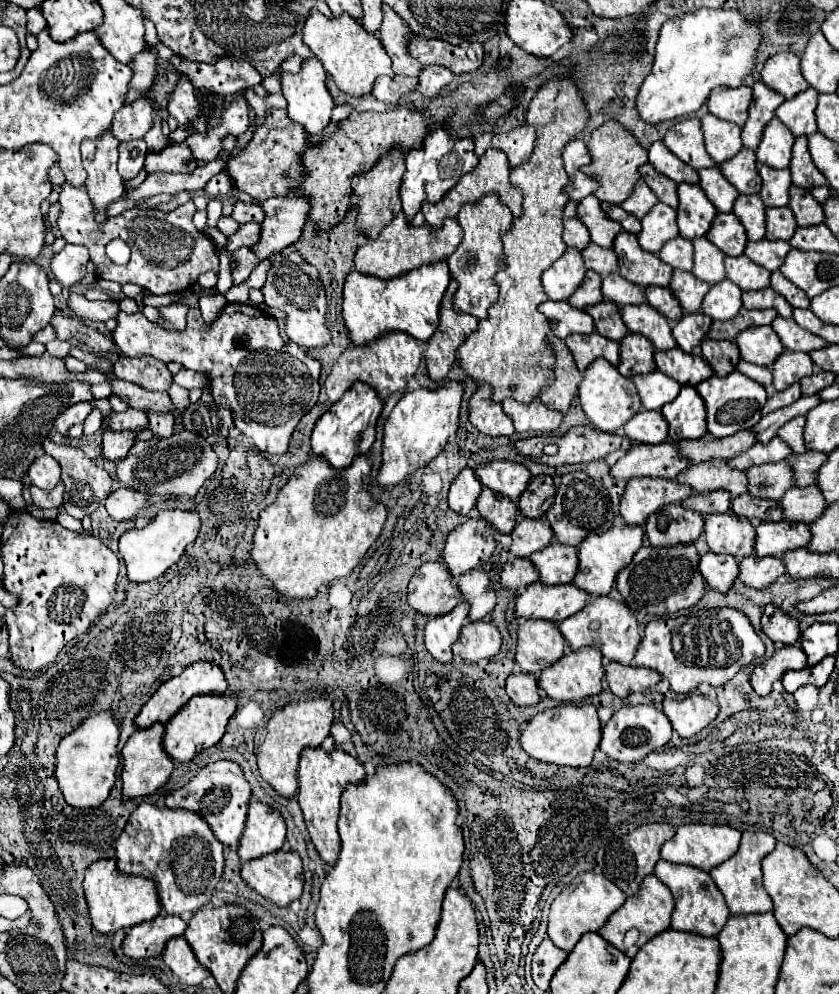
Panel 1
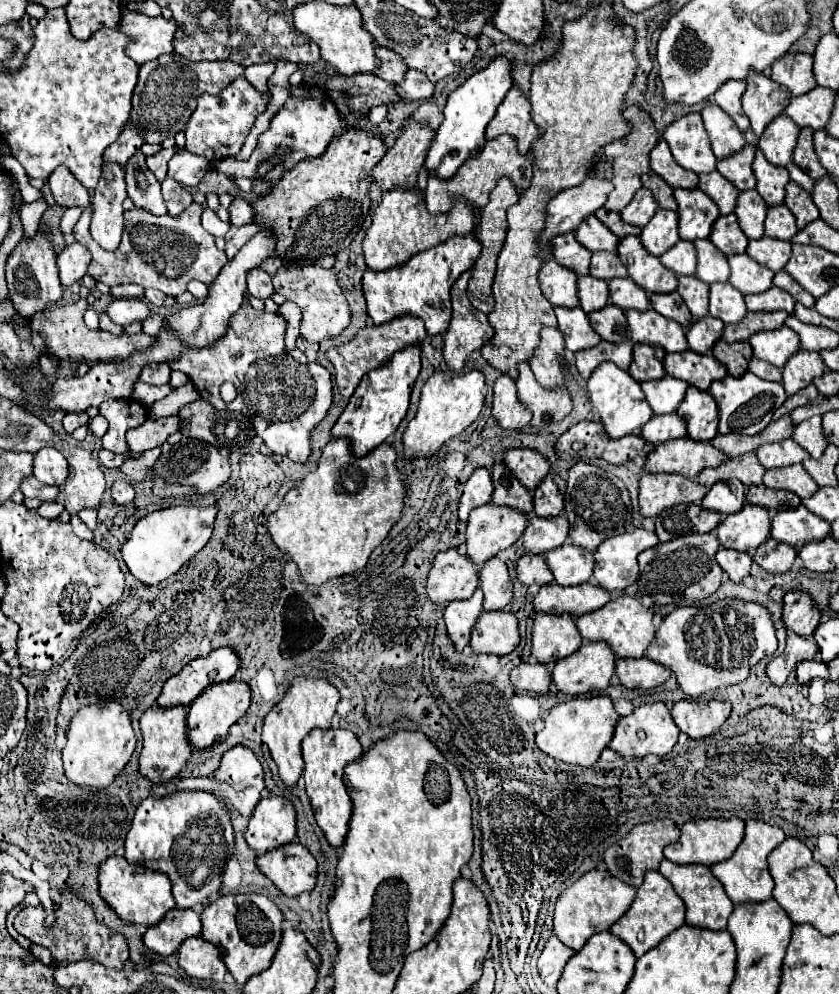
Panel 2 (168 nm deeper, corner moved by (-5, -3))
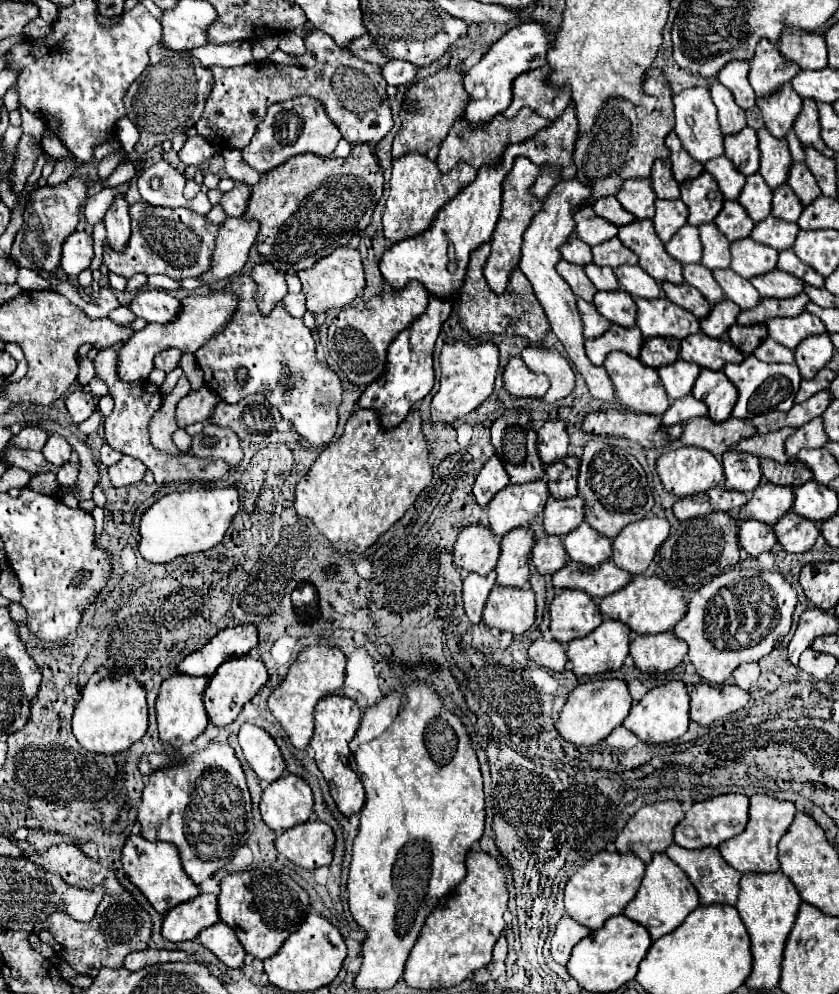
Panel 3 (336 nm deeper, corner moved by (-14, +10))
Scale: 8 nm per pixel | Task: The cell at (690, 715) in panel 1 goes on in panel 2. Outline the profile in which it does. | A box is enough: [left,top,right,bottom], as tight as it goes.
[671,699,731,739]

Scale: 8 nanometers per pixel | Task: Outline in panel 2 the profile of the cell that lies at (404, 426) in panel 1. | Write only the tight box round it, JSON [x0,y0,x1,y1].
[403,371,485,457]

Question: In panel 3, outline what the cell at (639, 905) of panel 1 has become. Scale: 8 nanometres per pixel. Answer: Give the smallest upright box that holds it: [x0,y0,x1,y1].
[624,854,700,942]

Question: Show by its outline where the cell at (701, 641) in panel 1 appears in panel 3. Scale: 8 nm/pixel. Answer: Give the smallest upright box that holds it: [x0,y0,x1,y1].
[674,568,796,684]

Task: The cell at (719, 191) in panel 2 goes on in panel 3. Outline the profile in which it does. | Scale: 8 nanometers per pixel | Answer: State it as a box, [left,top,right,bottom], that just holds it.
[704,156,746,200]

